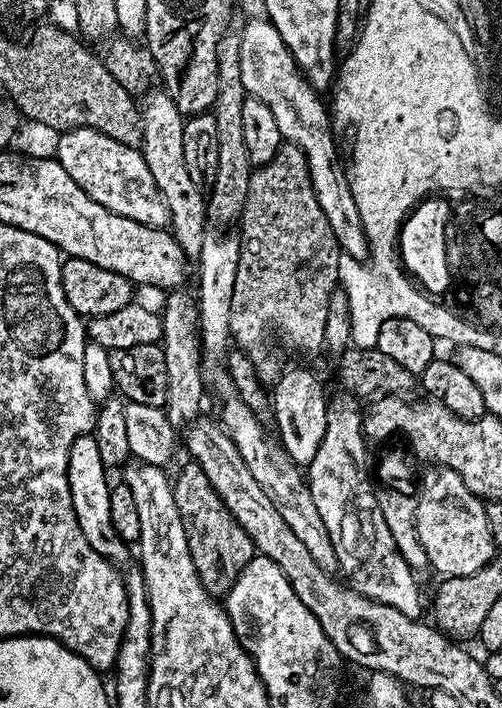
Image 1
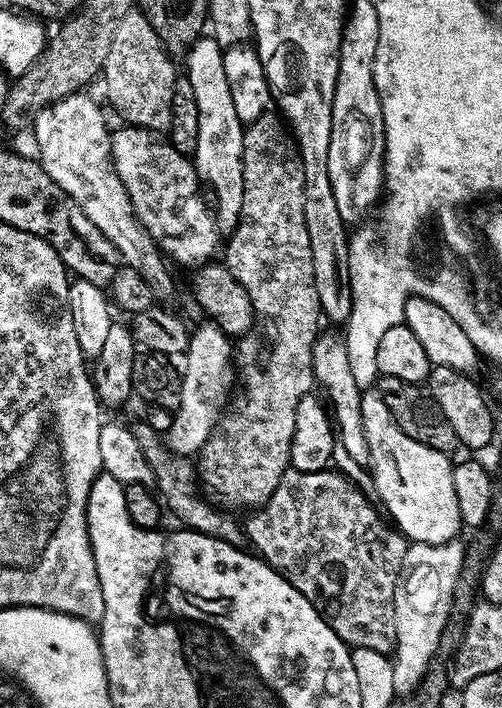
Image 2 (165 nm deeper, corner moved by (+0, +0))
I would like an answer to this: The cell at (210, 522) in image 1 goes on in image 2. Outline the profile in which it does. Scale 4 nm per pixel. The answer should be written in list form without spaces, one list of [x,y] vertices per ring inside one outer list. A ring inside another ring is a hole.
[[[265,114],[258,118],[253,124],[247,125],[244,129],[244,153],[242,154],[242,170],[244,171],[244,201],[242,202],[242,214],[240,215],[240,225],[230,234],[228,242],[228,260],[226,266],[230,270],[233,278],[241,284],[250,294],[252,311],[254,313],[254,327],[251,332],[239,337],[234,348],[234,368],[238,373],[238,380],[244,383],[244,405],[236,408],[232,413],[221,415],[216,423],[216,429],[206,438],[206,442],[200,447],[198,459],[198,484],[203,495],[207,497],[213,505],[221,509],[228,508],[248,508],[255,510],[262,508],[272,497],[278,482],[284,477],[284,473],[289,471],[290,465],[290,442],[294,438],[294,413],[298,410],[298,402],[309,395],[314,388],[314,377],[312,374],[312,347],[316,345],[318,329],[316,323],[321,323],[322,313],[318,302],[318,290],[314,290],[314,262],[310,258],[310,234],[306,234],[306,214],[304,213],[304,174],[302,172],[302,158],[300,151],[296,148],[296,141],[292,138],[292,133],[286,127],[285,121],[276,114]]]

